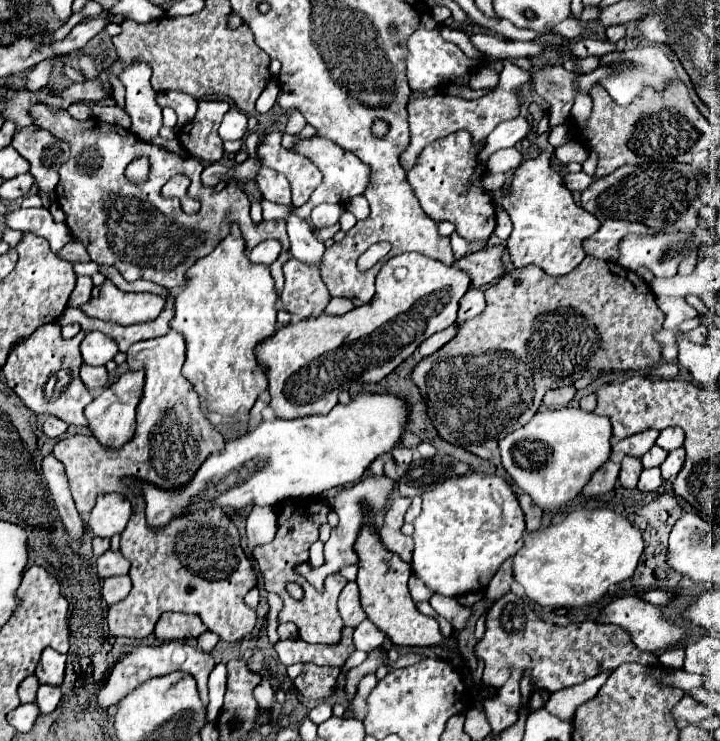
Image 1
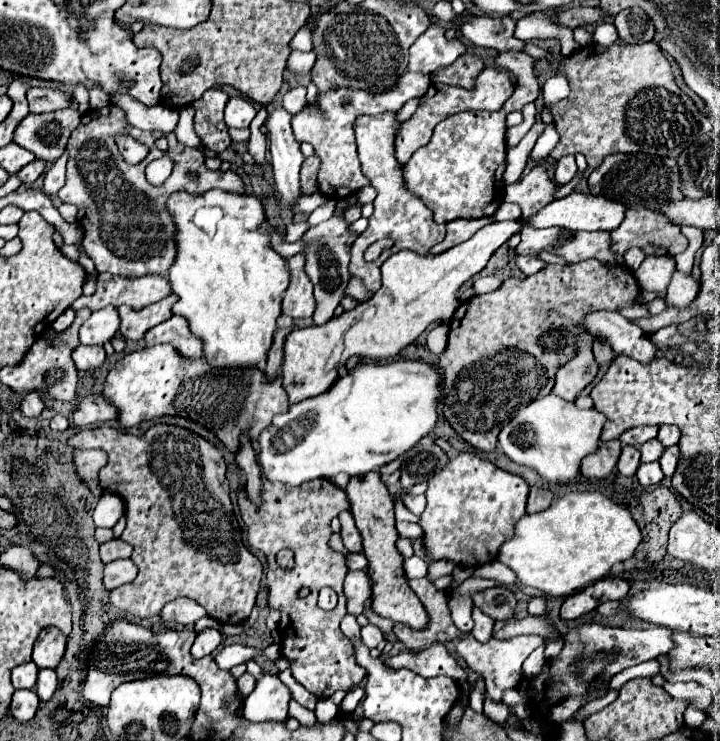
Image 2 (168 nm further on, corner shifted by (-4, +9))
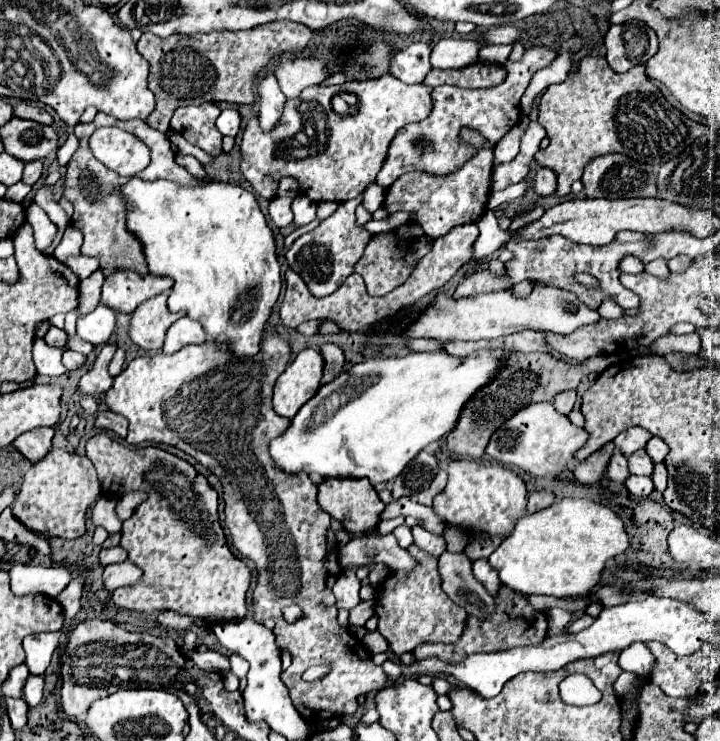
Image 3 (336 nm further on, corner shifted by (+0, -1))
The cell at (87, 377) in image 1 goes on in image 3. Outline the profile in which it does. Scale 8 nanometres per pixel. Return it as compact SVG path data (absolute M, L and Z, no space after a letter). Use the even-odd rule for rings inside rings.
M64 350L62 354L62 364L68 368L68 370L76 370L84 364L84 356L80 352L72 352L72 350Z

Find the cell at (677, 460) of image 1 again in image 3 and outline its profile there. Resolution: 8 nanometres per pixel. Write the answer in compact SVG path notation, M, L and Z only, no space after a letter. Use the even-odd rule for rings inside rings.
M664 464L654 466L652 482L654 482L654 490L658 490L658 492L664 492L666 490L666 468L664 468Z

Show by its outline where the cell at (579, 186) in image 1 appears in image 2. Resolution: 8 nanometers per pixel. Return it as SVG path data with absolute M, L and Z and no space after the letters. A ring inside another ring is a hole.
M564 156L562 160L558 160L556 164L556 172L554 172L554 180L558 184L568 184L578 172L578 166L574 162L574 156Z

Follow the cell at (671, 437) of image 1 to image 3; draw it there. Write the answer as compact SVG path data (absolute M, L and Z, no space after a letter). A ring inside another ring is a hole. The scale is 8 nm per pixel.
M652 436L652 438L648 440L648 444L646 444L646 452L648 452L648 456L652 458L652 462L662 462L664 456L668 454L668 446L666 446L666 442L664 442L662 438Z

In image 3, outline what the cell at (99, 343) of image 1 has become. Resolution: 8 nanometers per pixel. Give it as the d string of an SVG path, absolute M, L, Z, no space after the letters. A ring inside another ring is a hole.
M98 304L94 312L78 318L76 332L86 342L98 346L98 344L106 344L108 342L110 334L114 332L114 326L116 326L116 314L114 314L114 310L110 310L104 304Z

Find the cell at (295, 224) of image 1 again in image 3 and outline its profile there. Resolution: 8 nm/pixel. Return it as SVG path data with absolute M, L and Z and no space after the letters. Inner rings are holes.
M266 72L258 80L258 102L260 102L260 122L262 130L272 130L274 122L282 116L282 106L284 106L286 96L282 94L276 78L272 72Z

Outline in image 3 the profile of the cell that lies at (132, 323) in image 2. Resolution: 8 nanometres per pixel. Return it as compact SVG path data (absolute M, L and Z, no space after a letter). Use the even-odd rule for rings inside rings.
M158 294L142 302L130 320L130 338L144 350L160 350L166 330L178 320L166 306L166 294Z

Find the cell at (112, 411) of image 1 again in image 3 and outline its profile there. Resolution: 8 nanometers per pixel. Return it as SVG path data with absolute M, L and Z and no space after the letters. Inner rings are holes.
M272 334L262 336L260 352L254 358L238 358L230 352L228 340L218 336L216 340L206 340L202 344L190 344L174 354L156 354L156 356L142 356L128 364L128 368L114 378L114 390L106 394L106 404L112 412L118 412L128 418L130 428L126 442L128 444L172 444L174 448L190 454L198 464L206 466L212 474L222 480L224 488L224 526L230 530L234 548L256 564L258 570L258 584L252 592L252 608L254 620L264 622L268 618L276 620L274 636L278 646L290 650L292 664L282 672L282 682L290 690L290 698L300 712L300 716L314 724L324 718L336 716L352 716L358 710L358 696L368 694L372 690L382 690L386 686L386 674L380 666L370 662L370 654L358 642L358 638L336 620L336 606L332 586L342 572L338 566L338 546L332 538L332 546L328 544L330 532L330 514L326 514L316 502L316 484L304 472L286 474L278 468L268 452L270 440L282 436L290 426L290 420L274 414L270 406L272 388L276 378L284 372L290 362L290 344ZM218 398L218 428L198 428L200 422L208 422L216 408ZM298 604L304 610L304 618L294 624L288 624L280 610L284 606ZM318 662L330 662L332 672L318 680L306 682L302 674L308 666Z

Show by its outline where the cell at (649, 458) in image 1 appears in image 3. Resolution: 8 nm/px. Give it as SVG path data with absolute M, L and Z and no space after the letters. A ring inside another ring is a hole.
M644 450L634 452L632 456L628 456L628 468L630 474L640 474L640 476L652 476L652 462L650 456Z

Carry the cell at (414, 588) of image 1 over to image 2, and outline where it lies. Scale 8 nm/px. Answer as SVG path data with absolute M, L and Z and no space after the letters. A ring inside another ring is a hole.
M438 560L438 562L430 562L428 564L428 574L426 578L430 582L438 580L440 576L446 576L446 574L452 574L452 562L446 562L446 560Z

